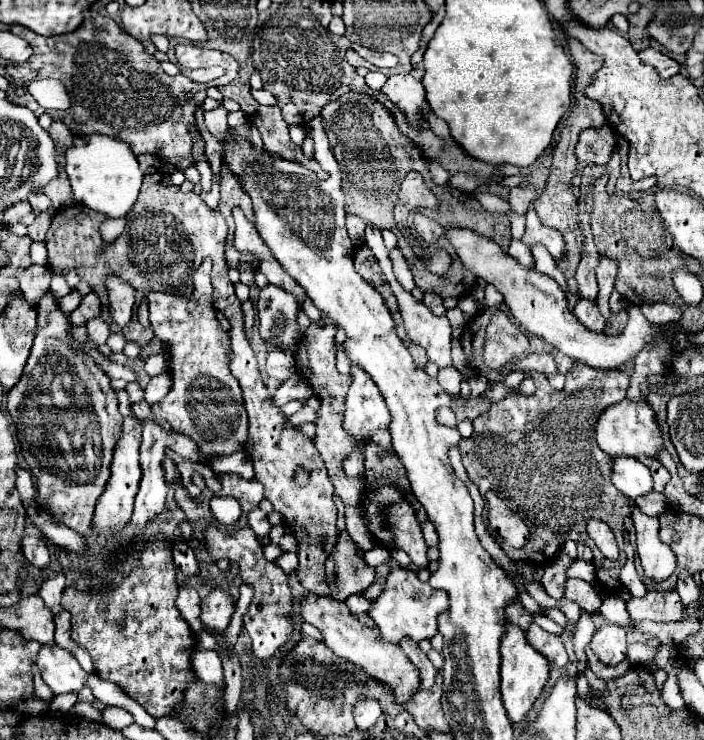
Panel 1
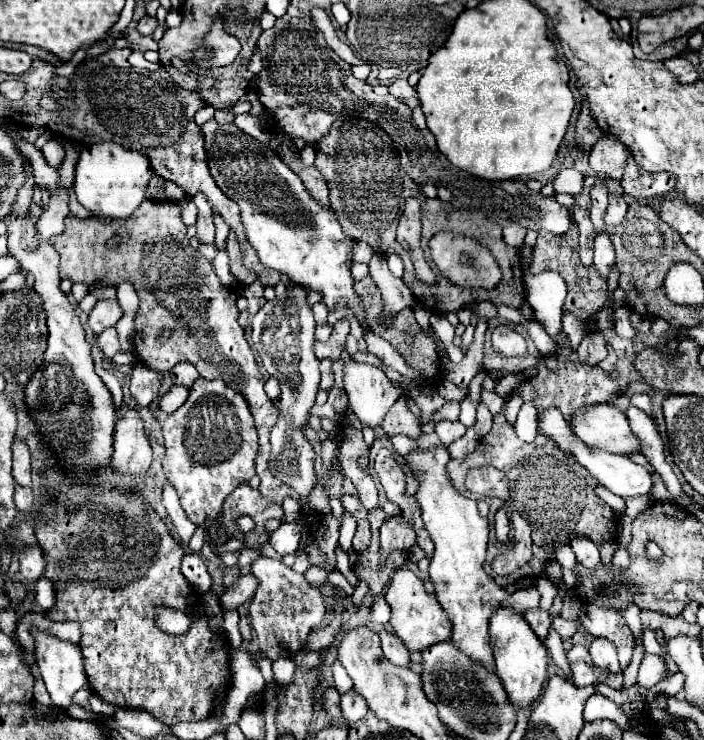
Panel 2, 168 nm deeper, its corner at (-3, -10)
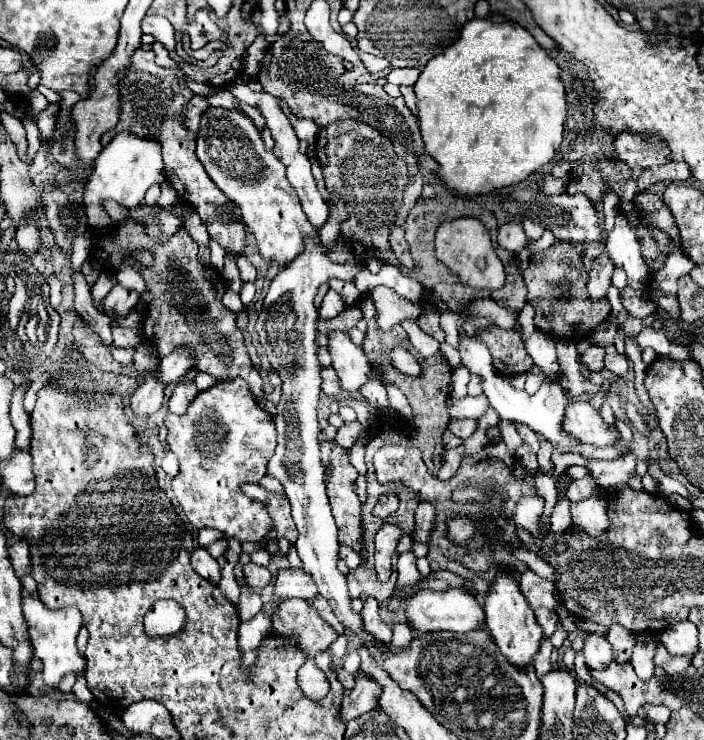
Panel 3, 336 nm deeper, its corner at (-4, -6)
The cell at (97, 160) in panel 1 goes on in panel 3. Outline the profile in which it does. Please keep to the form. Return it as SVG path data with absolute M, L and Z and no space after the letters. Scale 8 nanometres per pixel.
M118 134L108 146L102 148L98 160L94 162L94 172L84 186L84 204L88 226L94 230L108 228L108 216L102 210L102 200L116 200L126 208L136 208L150 186L164 182L164 164L162 164L162 146L156 140L138 138L134 134Z

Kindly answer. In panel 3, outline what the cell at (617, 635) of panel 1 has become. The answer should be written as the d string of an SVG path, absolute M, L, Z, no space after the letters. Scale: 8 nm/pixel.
M588 634L584 638L582 654L590 670L604 670L612 662L610 642L606 640L606 636L600 636L600 634Z

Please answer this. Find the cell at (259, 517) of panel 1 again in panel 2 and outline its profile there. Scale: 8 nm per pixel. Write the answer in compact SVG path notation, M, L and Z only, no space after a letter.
M283 522L277 530L267 532L267 534L269 534L269 544L281 556L295 552L301 542L301 528L295 522Z

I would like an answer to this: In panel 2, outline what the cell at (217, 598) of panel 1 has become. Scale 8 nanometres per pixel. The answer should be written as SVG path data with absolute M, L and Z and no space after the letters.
M249 574L247 576L241 576L241 578L235 580L233 586L229 586L221 594L219 606L223 610L237 610L241 604L245 604L253 596L255 588L257 588L257 580L253 576L249 576Z

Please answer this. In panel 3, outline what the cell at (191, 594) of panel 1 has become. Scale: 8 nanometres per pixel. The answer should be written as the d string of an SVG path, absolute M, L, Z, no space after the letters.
M158 600L144 616L148 636L170 636L186 626L186 613L174 600Z

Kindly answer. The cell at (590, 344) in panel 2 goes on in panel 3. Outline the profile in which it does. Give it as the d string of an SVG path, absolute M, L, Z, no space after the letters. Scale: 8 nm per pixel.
M590 346L590 348L582 354L580 362L582 362L590 372L598 372L598 370L602 370L602 368L604 368L604 348Z

